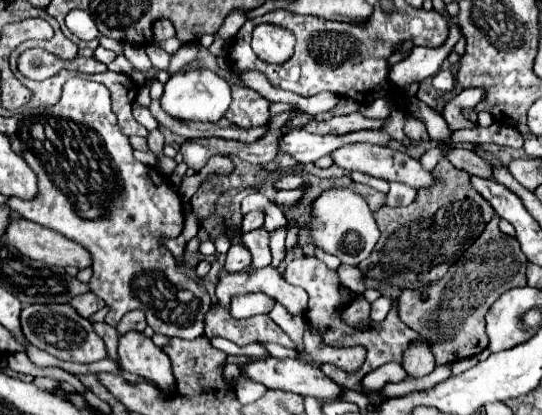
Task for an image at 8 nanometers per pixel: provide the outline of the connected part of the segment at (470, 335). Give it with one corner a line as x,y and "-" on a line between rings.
494,215
470,251
466,251
434,287
426,289
426,297
418,295
418,291
402,291
398,299
400,319
430,341
438,365
454,363
484,351
488,345
484,317
490,305
504,291
526,285
526,255
518,239
502,233
498,223
500,217

